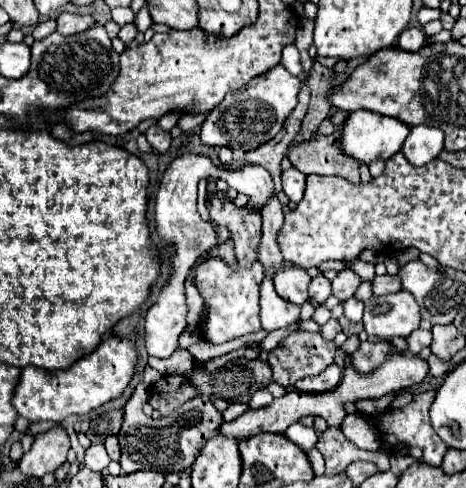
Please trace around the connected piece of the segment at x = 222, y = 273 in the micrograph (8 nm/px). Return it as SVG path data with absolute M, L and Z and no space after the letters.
M208 258L198 266L196 286L204 298L206 316L202 320L202 338L212 344L224 344L228 340L260 332L260 280L264 278L264 270L258 262L250 268L232 266L224 258Z

